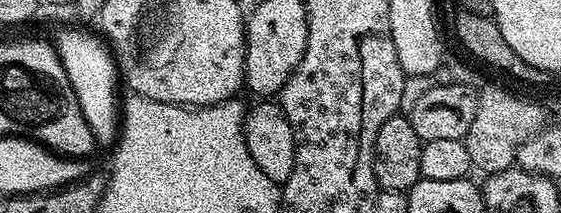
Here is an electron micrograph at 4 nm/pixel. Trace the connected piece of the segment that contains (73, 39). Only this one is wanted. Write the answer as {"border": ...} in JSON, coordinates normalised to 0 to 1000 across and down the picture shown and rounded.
{"border":[[[116,131],[94,178],[94,202],[116,310],[125,399],[144,484],[146,531],[166,610],[171,671],[178,690],[200,690],[212,638],[212,333],[203,258],[193,235],[189,202],[173,160],[171,169],[141,131]]]}

